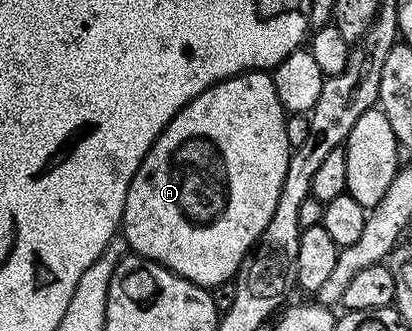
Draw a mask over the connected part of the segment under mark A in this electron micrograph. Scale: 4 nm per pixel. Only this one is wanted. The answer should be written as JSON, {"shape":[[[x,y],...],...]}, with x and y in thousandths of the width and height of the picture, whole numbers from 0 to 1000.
{"shape":[[[643,215],[585,221],[578,233],[556,233],[549,245],[522,251],[473,299],[464,299],[464,311],[442,323],[425,347],[425,360],[415,360],[415,372],[405,372],[405,384],[383,408],[371,441],[357,456],[337,517],[328,517],[328,529],[318,541],[291,689],[306,743],[330,773],[354,776],[376,795],[400,801],[420,825],[434,828],[444,843],[476,861],[515,867],[536,861],[546,849],[566,849],[600,758],[629,722],[638,686],[648,686],[648,674],[658,674],[658,650],[667,650],[667,613],[677,613],[677,577],[687,565],[687,529],[697,529],[697,492],[706,459],[692,393],[694,350],[689,323],[677,311],[677,287],[667,287],[663,236]]]}

